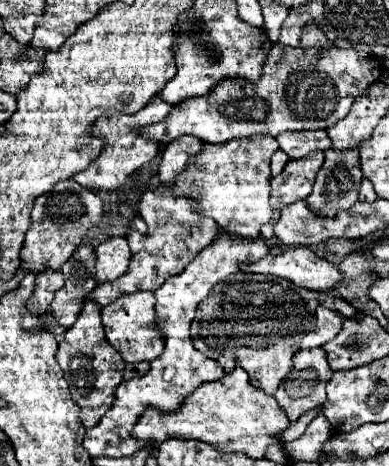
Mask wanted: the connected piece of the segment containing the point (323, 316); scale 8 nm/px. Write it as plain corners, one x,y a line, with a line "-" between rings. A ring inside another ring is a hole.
319,307
315,331
303,335
303,339
299,341
299,349
313,349
313,347
325,345
327,341
331,341
339,333
341,325
343,325
343,319
337,311
331,311
327,307

